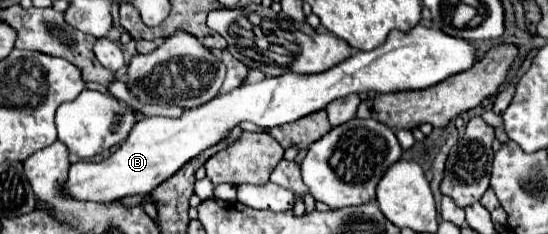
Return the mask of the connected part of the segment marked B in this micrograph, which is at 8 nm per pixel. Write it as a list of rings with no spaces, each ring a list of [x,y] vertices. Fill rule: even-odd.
[[[417,25],[417,27],[409,29],[407,33],[391,31],[387,35],[387,41],[381,47],[375,47],[371,51],[357,51],[347,61],[339,63],[337,67],[331,67],[329,71],[315,73],[315,75],[283,73],[279,77],[267,77],[259,83],[241,85],[227,95],[219,95],[201,107],[185,111],[181,117],[145,117],[139,123],[135,123],[127,141],[123,141],[119,145],[119,149],[113,155],[109,155],[109,159],[73,163],[69,169],[69,179],[63,183],[63,193],[71,199],[93,201],[93,203],[111,203],[115,199],[129,197],[129,195],[147,195],[159,183],[163,183],[175,171],[179,171],[179,167],[183,167],[183,163],[187,163],[195,155],[199,155],[203,149],[221,141],[227,135],[227,131],[233,129],[241,121],[251,121],[259,127],[277,127],[283,123],[291,123],[303,115],[315,113],[315,111],[327,107],[333,99],[339,99],[339,97],[345,97],[351,93],[361,93],[361,91],[363,93],[371,93],[371,91],[373,93],[393,93],[393,91],[403,91],[403,89],[425,89],[425,87],[431,87],[459,71],[469,69],[473,65],[473,61],[475,61],[473,45],[463,39],[451,37],[451,35],[443,33],[441,29],[429,29],[429,27]]]

